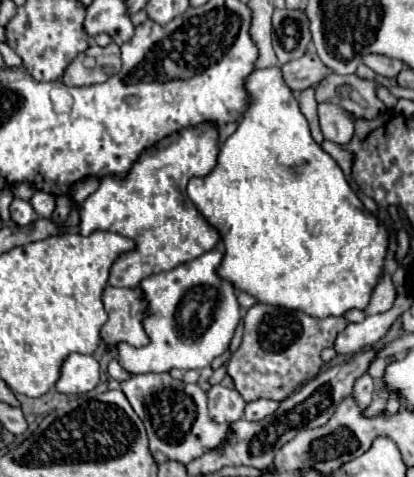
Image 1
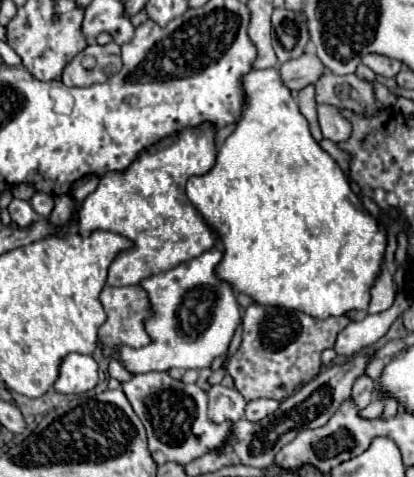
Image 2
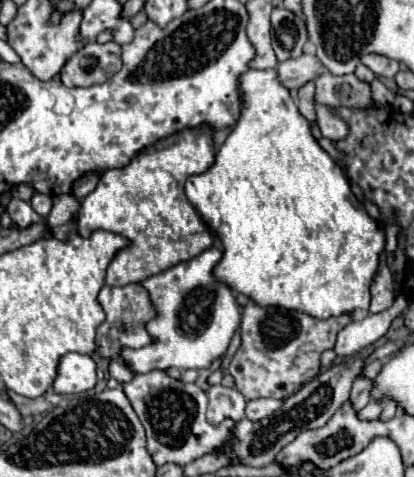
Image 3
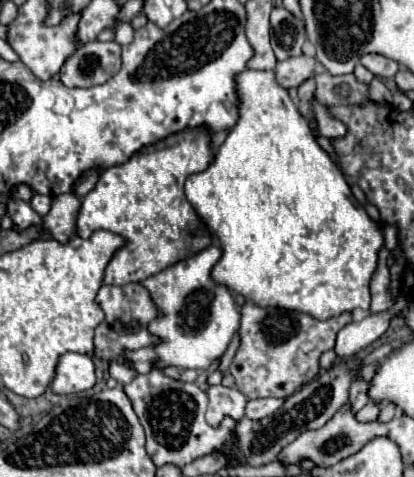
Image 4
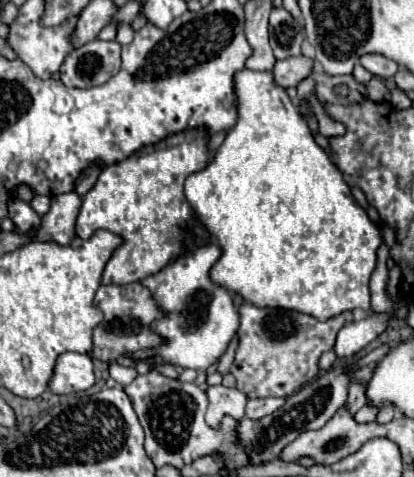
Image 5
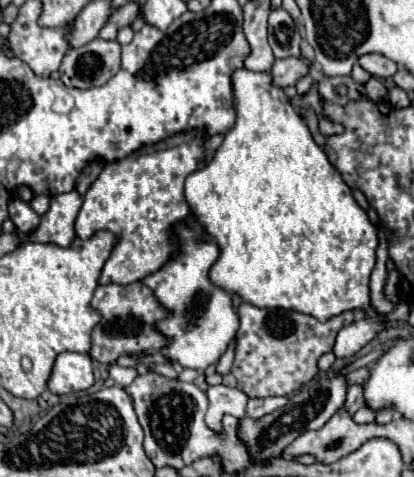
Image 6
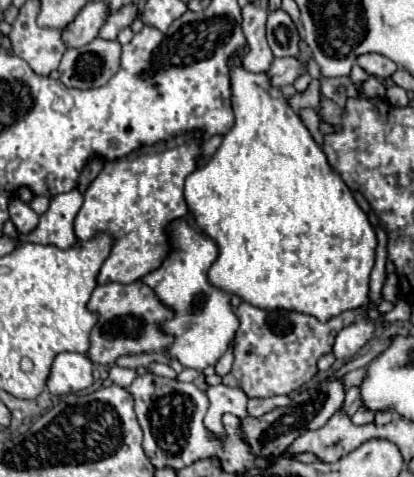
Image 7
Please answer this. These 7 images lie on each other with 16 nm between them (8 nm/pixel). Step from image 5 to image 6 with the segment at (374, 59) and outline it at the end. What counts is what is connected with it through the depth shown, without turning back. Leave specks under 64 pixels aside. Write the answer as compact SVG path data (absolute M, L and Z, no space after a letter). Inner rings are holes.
M364 54L364 56L360 56L360 66L364 68L364 70L368 70L372 76L376 76L376 78L390 78L390 76L394 76L396 74L396 70L398 70L398 66L396 66L396 62L392 62L392 60L388 60L386 56L382 56L382 54Z

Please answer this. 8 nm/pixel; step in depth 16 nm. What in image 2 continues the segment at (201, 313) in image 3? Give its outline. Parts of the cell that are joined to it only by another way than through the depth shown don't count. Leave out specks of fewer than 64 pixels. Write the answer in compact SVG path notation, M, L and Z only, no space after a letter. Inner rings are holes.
M212 248L202 256L178 264L168 272L148 276L140 286L148 294L152 316L146 318L144 328L150 336L150 344L144 348L132 348L122 344L120 364L132 374L168 372L170 368L198 370L212 364L214 358L228 350L236 326L240 324L240 306L234 296L234 288L216 276L216 266L222 260L222 252Z

